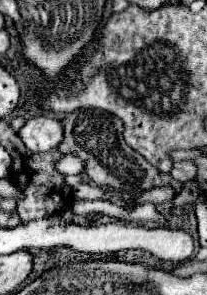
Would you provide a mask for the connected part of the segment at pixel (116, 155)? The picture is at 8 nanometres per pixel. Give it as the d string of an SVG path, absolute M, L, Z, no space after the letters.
M87 108L87 110L75 110L67 114L63 120L63 144L59 144L59 150L65 154L77 154L81 160L87 162L85 174L97 184L97 186L109 186L119 192L127 194L139 194L151 188L159 186L173 186L175 194L183 190L183 184L173 180L169 174L159 172L153 168L141 154L137 154L131 146L123 140L123 122L117 116L111 116L109 112Z

